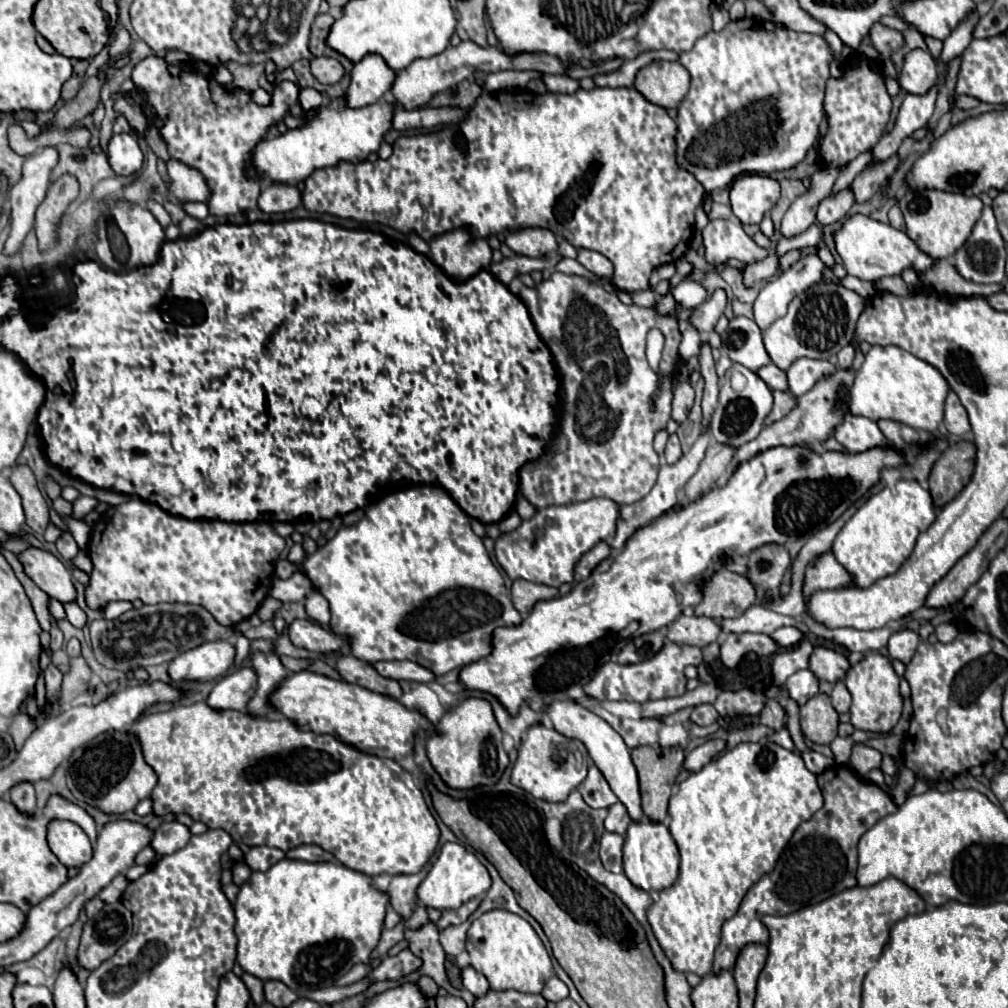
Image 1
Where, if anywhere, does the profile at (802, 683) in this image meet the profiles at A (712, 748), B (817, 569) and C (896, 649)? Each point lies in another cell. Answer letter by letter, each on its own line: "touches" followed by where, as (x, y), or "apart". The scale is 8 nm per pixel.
A: apart
B: apart
C: apart

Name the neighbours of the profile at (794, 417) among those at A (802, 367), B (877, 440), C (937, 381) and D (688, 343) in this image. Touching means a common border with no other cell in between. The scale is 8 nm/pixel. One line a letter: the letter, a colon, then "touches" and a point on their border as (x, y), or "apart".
A: touches (815, 383)
B: touches (836, 426)
C: touches (853, 382)
D: apart

